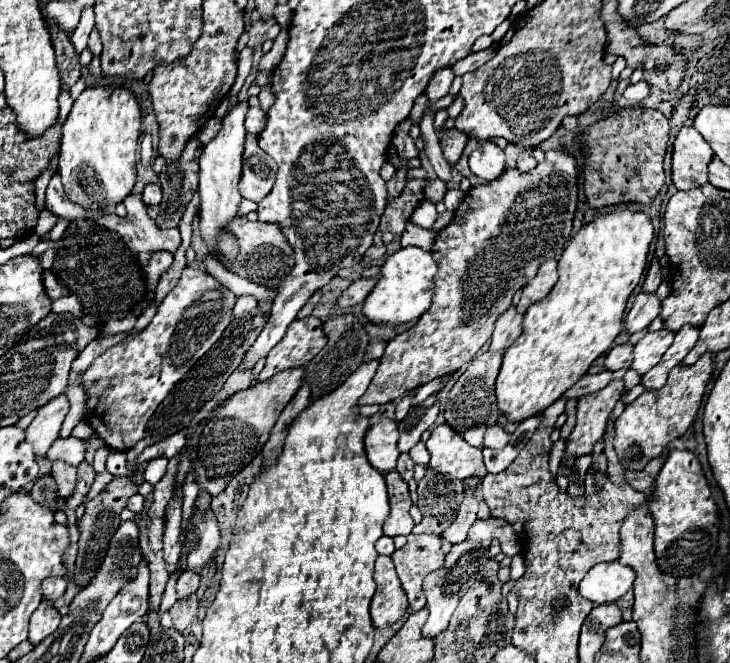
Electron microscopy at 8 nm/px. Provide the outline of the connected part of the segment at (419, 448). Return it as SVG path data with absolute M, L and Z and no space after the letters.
M420 441L420 443L410 451L410 457L412 457L412 461L418 463L418 465L424 465L424 467L428 465L428 461L430 461L430 453L428 453L424 441Z

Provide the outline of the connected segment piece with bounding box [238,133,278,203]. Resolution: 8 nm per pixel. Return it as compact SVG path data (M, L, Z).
M246 135L246 151L244 151L244 171L240 179L240 195L250 201L260 201L264 199L274 181L276 181L276 171L278 165L272 161L260 147L258 147L258 137Z

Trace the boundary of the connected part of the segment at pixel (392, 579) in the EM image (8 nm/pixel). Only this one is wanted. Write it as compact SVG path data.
M380 555L376 559L374 581L376 581L378 589L376 589L376 593L372 597L372 605L370 605L372 623L374 623L374 627L390 627L408 609L406 593L400 587L400 579L396 575L396 569L394 569L390 557Z

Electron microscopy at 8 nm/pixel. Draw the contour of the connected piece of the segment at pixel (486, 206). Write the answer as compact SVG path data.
M548 151L546 159L526 175L518 175L518 169L506 169L498 181L472 187L454 211L450 225L436 235L432 245L432 257L438 263L438 273L434 275L434 297L430 309L414 327L396 335L386 345L378 371L360 399L360 405L384 405L394 399L402 399L406 393L422 387L424 383L458 371L464 363L472 361L480 347L492 337L494 323L510 307L514 293L538 273L538 267L544 261L558 259L566 249L572 235L576 199L576 161L564 151Z

